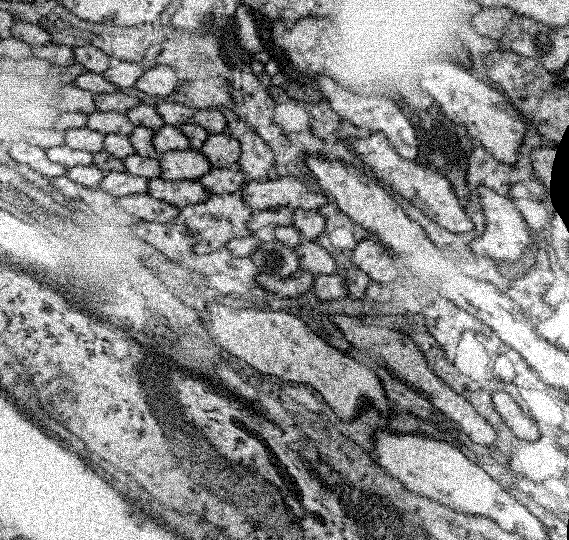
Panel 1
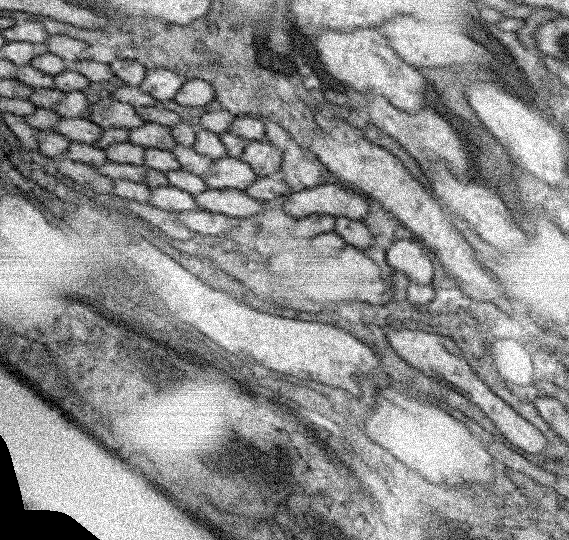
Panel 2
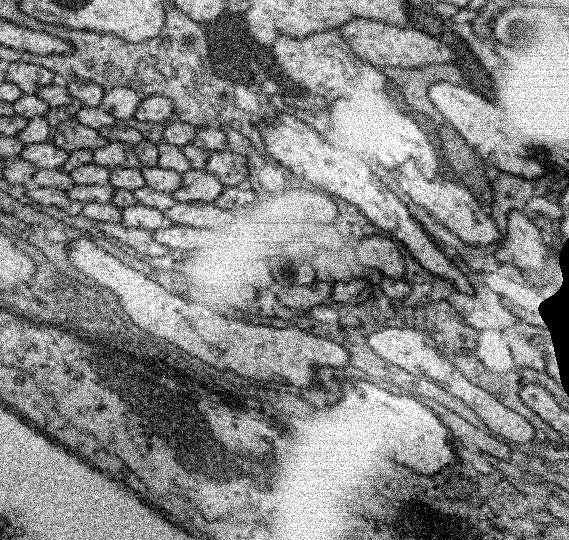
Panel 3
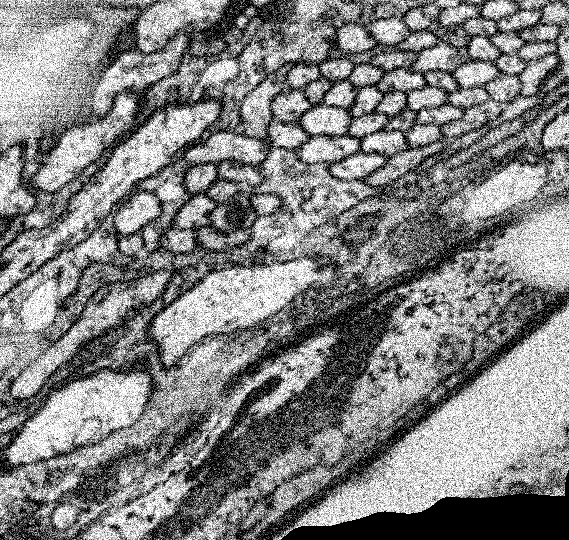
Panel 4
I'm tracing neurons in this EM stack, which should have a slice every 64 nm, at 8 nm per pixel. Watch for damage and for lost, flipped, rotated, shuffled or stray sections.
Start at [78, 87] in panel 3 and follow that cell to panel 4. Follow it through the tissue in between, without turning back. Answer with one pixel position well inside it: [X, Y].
[418, 19]

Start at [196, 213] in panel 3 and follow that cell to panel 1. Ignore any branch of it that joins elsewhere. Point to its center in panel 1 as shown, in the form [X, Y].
[180, 195]

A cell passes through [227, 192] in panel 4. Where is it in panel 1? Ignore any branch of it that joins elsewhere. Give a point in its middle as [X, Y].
[287, 236]

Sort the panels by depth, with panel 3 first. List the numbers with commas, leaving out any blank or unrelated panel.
3, 2, 4, 1

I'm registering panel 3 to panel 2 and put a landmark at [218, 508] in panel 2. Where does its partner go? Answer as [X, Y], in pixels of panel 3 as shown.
[209, 520]

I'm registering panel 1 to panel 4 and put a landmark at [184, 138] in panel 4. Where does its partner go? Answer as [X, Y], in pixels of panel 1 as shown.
[328, 184]

